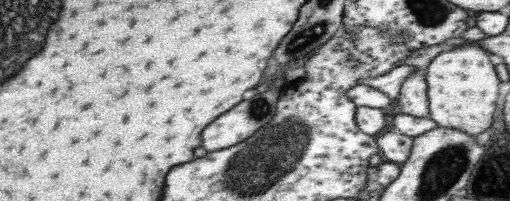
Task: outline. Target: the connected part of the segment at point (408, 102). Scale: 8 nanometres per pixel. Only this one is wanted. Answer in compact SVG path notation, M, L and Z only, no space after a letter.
M415 73L401 86L400 95L396 99L397 104L405 114L427 118L431 116L428 81L426 76Z

